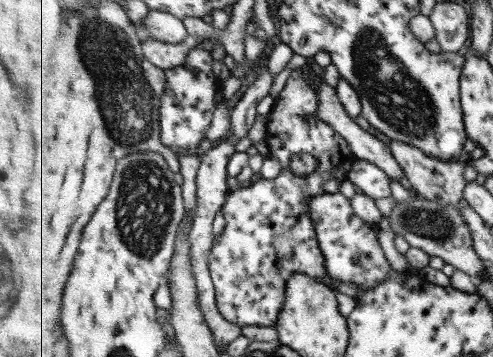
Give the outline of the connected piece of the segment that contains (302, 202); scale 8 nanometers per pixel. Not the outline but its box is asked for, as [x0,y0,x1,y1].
[209,63,360,328]

